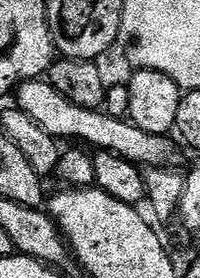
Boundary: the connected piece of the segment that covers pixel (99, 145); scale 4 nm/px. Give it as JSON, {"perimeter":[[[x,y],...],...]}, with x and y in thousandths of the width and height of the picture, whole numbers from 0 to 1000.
{"perimeter":[[[250,291],[110,295],[85,313],[90,338],[90,392],[115,396],[125,417],[145,417],[210,468],[245,475],[285,504],[380,496],[395,507],[380,514],[475,525],[480,543],[540,540],[550,554],[580,554],[590,568],[620,568],[630,583],[660,583],[700,604],[855,604],[895,568],[900,529],[870,507],[855,514],[850,493],[725,475],[635,424],[570,424],[510,392],[405,388],[325,360],[325,345],[305,345],[305,331],[285,331],[285,317],[265,317]]]}

